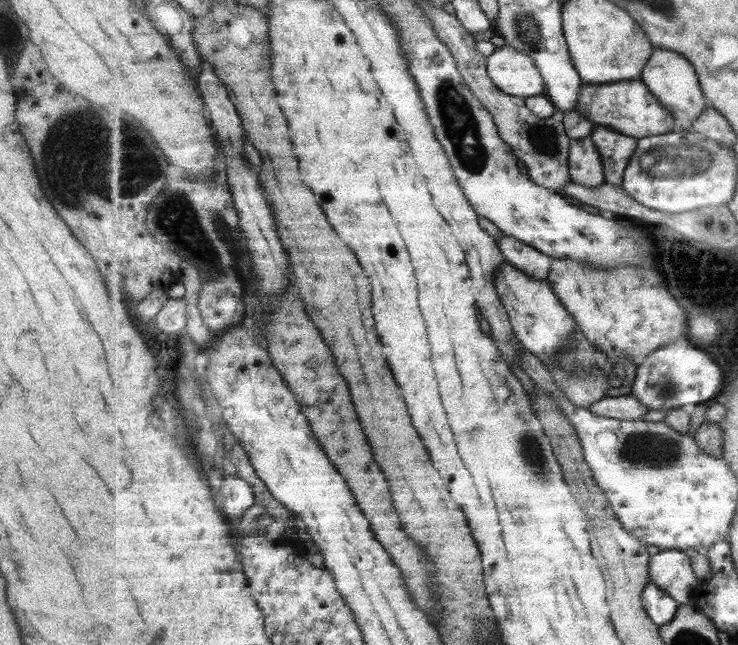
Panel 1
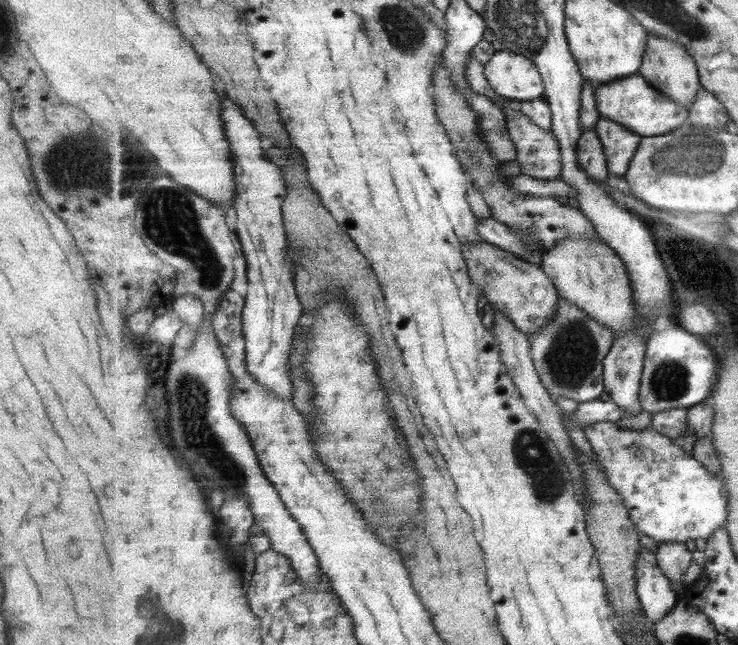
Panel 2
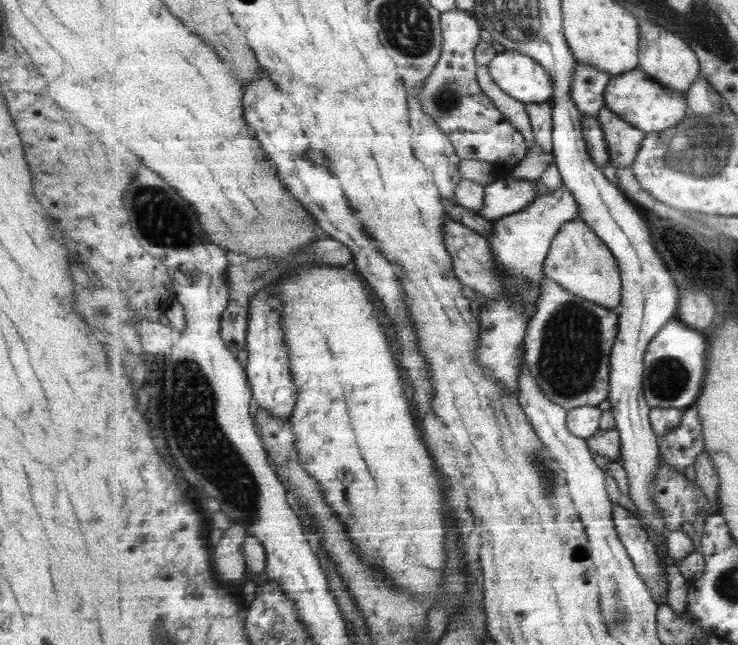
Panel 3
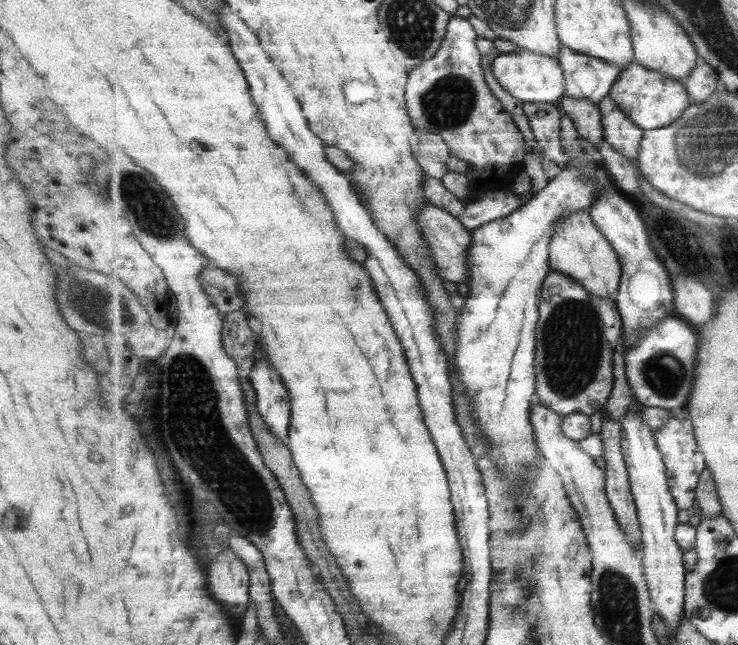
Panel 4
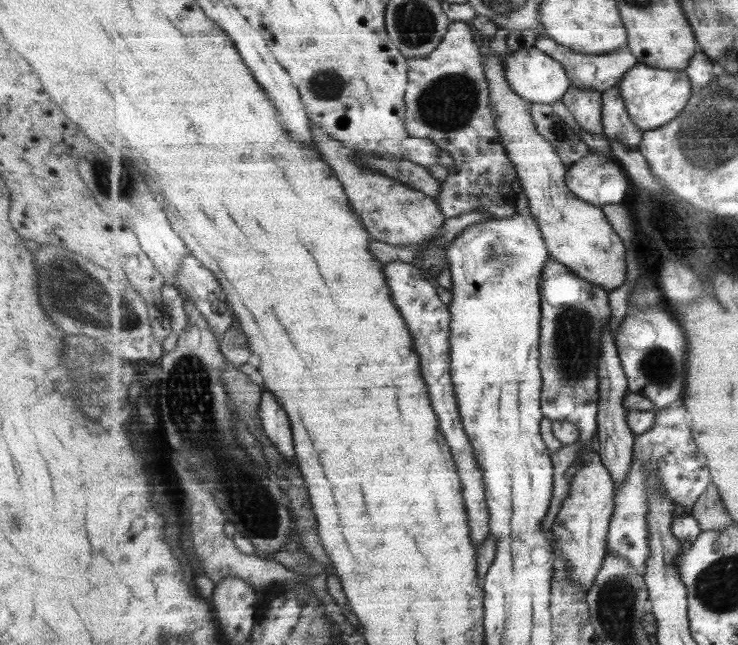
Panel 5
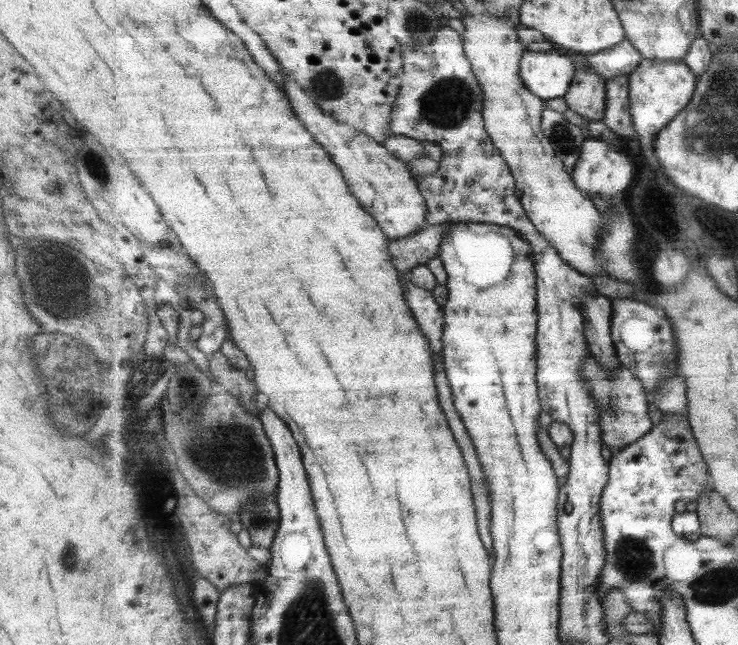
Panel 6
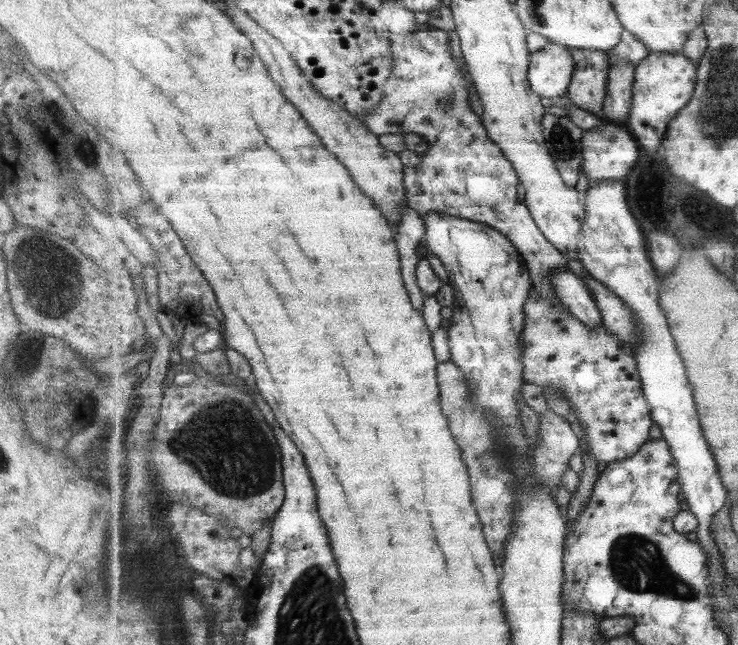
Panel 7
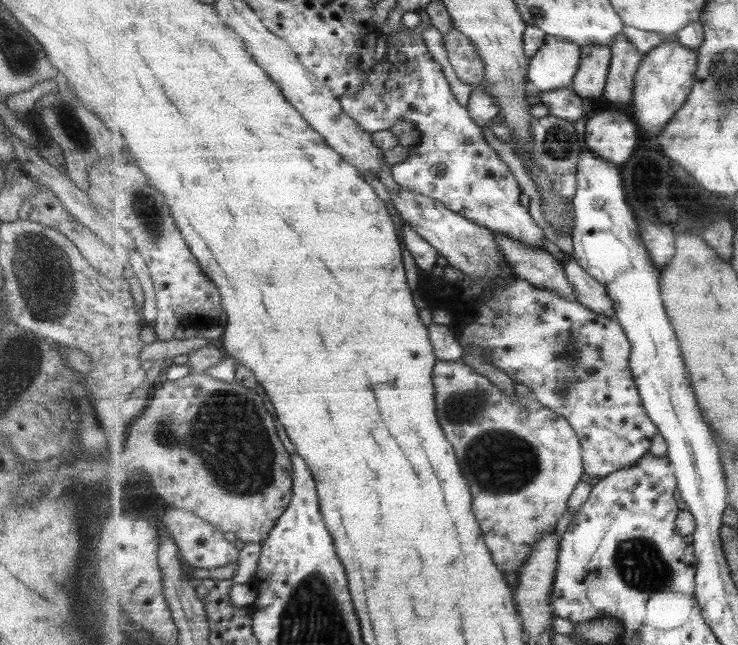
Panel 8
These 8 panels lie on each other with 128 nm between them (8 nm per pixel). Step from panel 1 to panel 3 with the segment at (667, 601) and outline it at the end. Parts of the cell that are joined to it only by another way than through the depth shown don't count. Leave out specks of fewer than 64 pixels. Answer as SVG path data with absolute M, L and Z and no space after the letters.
M615 507L614 521L621 542L623 542L623 545L627 548L627 552L629 556L631 556L631 559L636 562L635 567L639 575L643 577L643 581L647 583L647 587L649 587L649 591L651 591L655 603L659 606L667 604L667 576L665 575L666 573L664 572L662 564L663 558L659 558L655 542L649 538L649 534L647 534L645 528L641 526L641 522L639 522L639 517L633 514L631 510L623 507Z

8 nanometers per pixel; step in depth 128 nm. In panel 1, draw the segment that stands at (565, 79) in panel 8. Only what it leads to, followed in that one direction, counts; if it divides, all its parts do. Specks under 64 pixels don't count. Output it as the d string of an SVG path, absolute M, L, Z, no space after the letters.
M507 44L488 56L488 73L502 91L522 99L545 92L544 78L531 55L523 54Z

